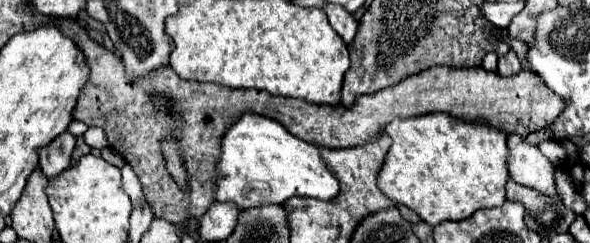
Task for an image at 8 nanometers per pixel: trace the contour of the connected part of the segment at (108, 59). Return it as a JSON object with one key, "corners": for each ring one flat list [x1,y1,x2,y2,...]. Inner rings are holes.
{"corners":[[53,19,61,25,63,33,75,37,81,51,87,57,91,67,91,75,81,89,77,105,73,109,73,119,79,119,87,125,97,125,105,129,109,145,133,167,137,173,143,193,147,201,153,205,155,217,167,219,169,223,183,223,191,215,201,219,209,205,215,201,213,197,213,173,219,157,219,143,225,129,245,111,253,111,265,117,279,121,289,133,301,137,307,143,319,143,325,147,355,147,371,141,387,123,395,117,413,117,425,115,433,111,445,111,449,115,461,119,487,119,493,127,505,133,529,135,551,125,557,115,565,109,565,101,553,93,545,81,521,69,517,75,501,77,499,73,487,71,483,67,471,69,455,69,455,67,433,67,425,73,417,73,397,83,395,87,383,89,381,93,373,93,369,97,357,97,351,109,339,105,315,105,301,99,285,99,275,97,271,93,259,89,229,89,223,85,209,85,197,81,179,79,171,67,159,69,151,73,147,79,129,79,123,67,123,61,117,53,107,51,87,37,87,31,81,29,75,21],[157,95,169,95,173,99,171,107,157,109,151,99],[181,125,181,133,177,135,179,147,185,159,185,167,189,171,189,187,191,191,185,195,177,189,173,179,165,169,165,161,161,155,161,141,169,139,175,127]]}

